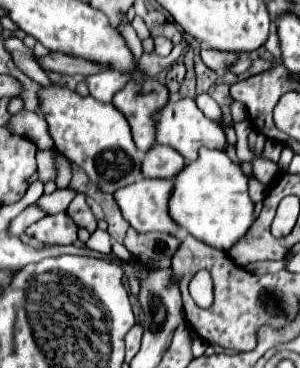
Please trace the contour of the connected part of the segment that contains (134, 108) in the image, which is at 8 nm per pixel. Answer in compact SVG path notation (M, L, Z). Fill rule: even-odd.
M156 79L128 81L114 97L112 105L126 117L132 129L132 139L140 153L146 153L154 145L154 111L166 105L168 89Z

